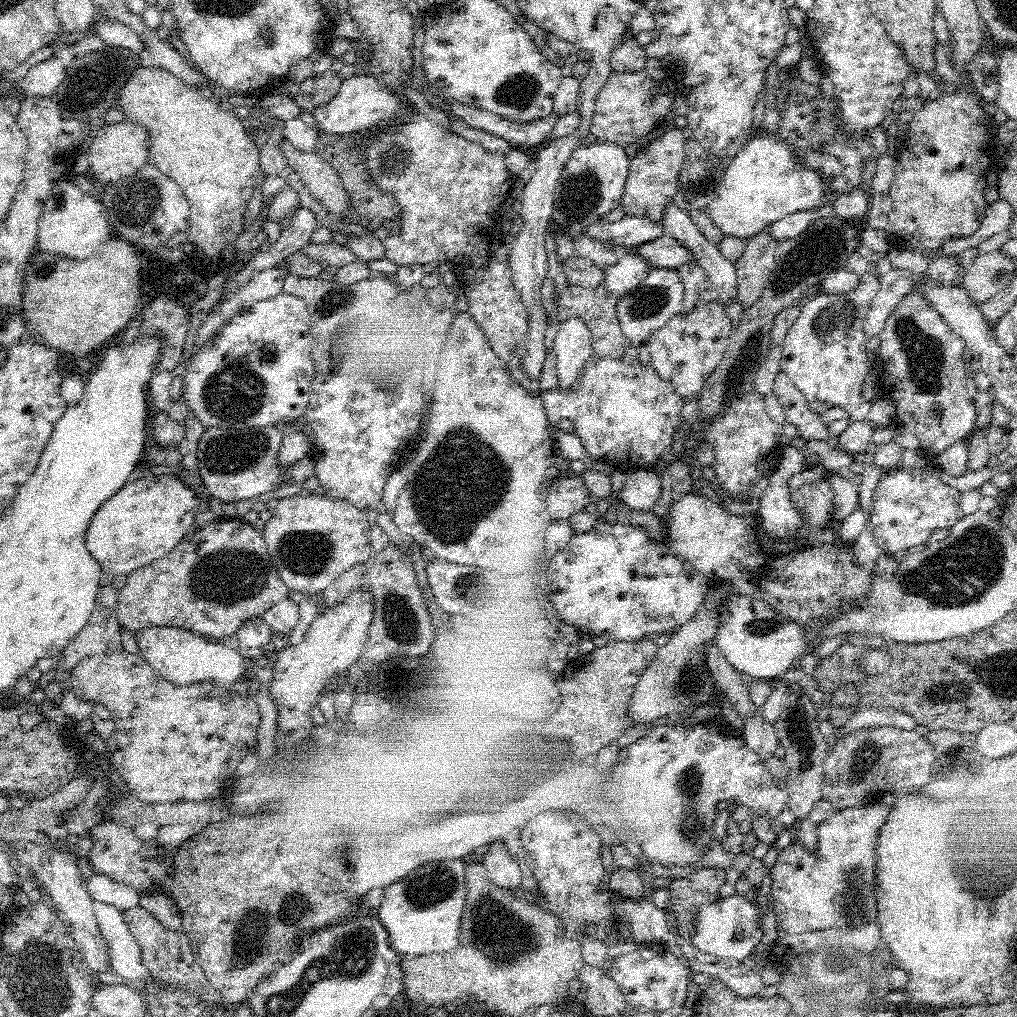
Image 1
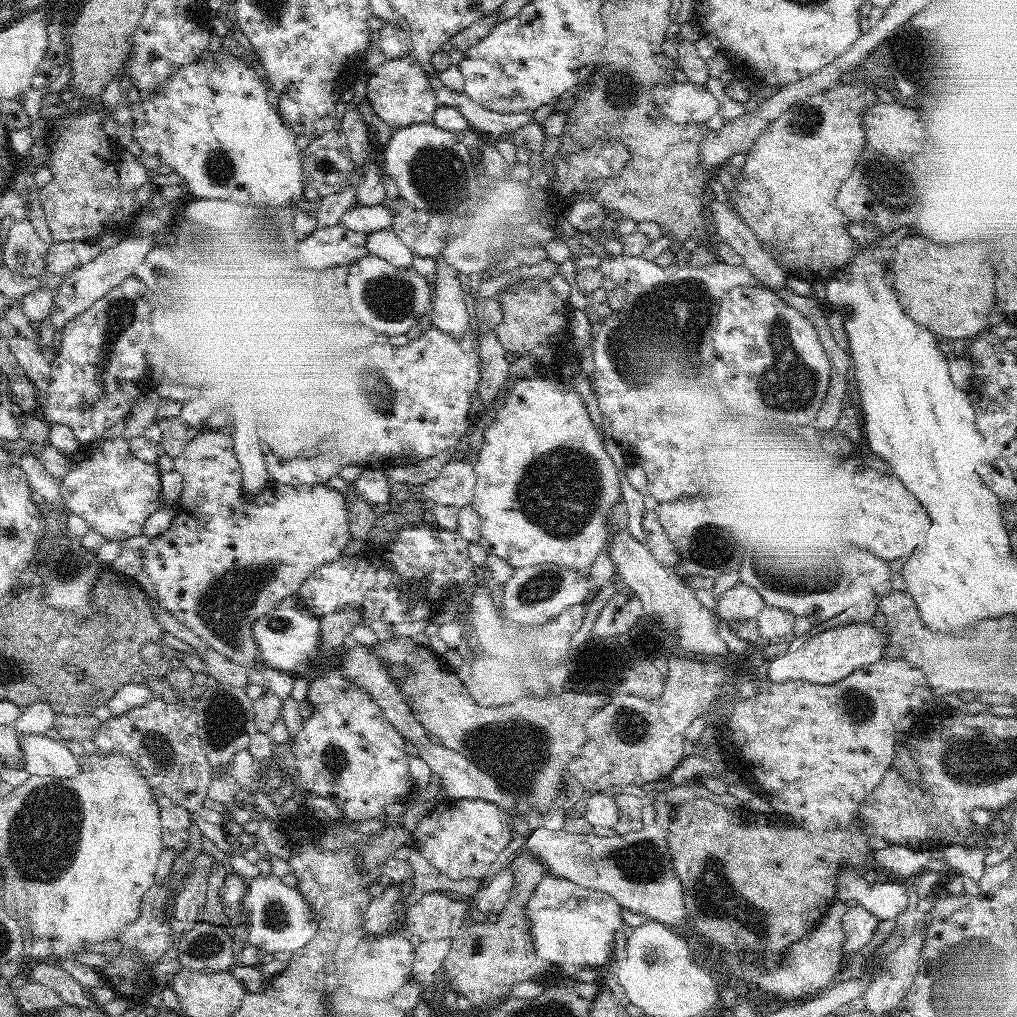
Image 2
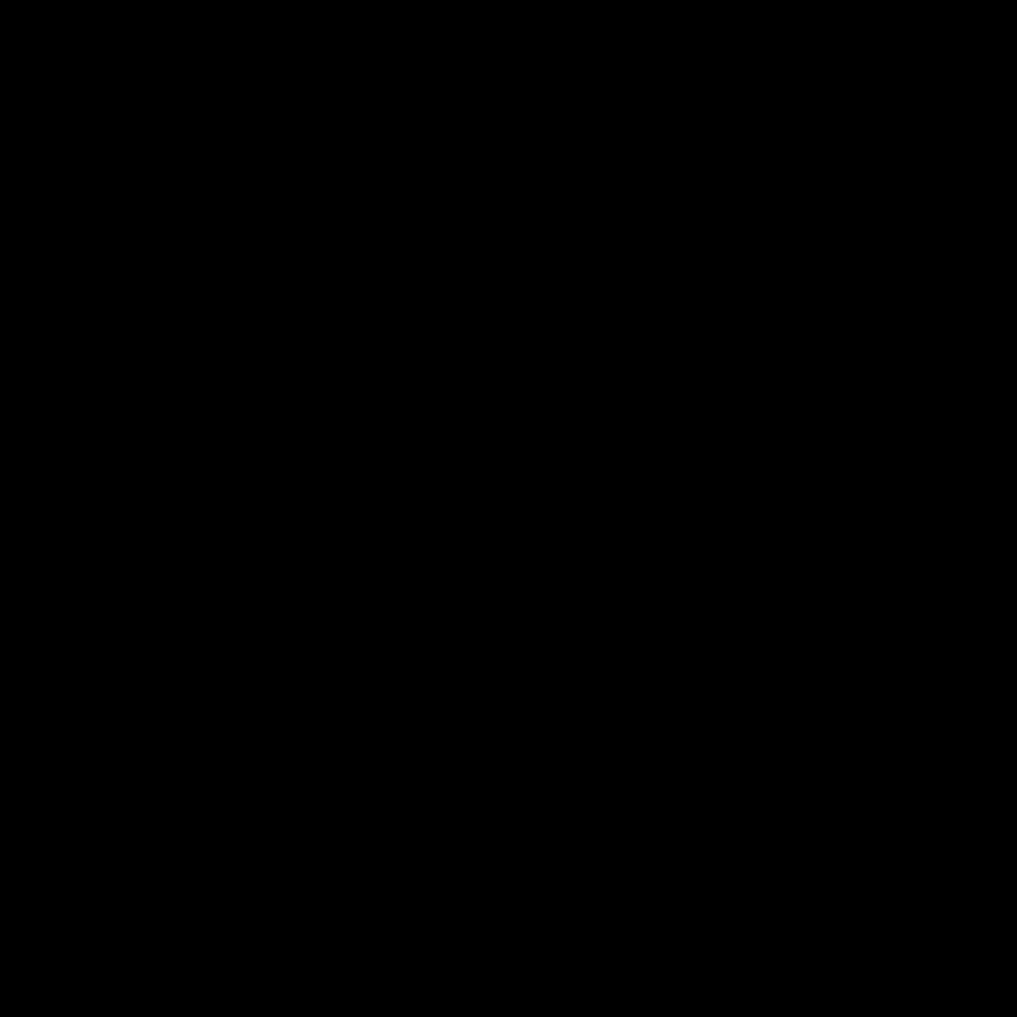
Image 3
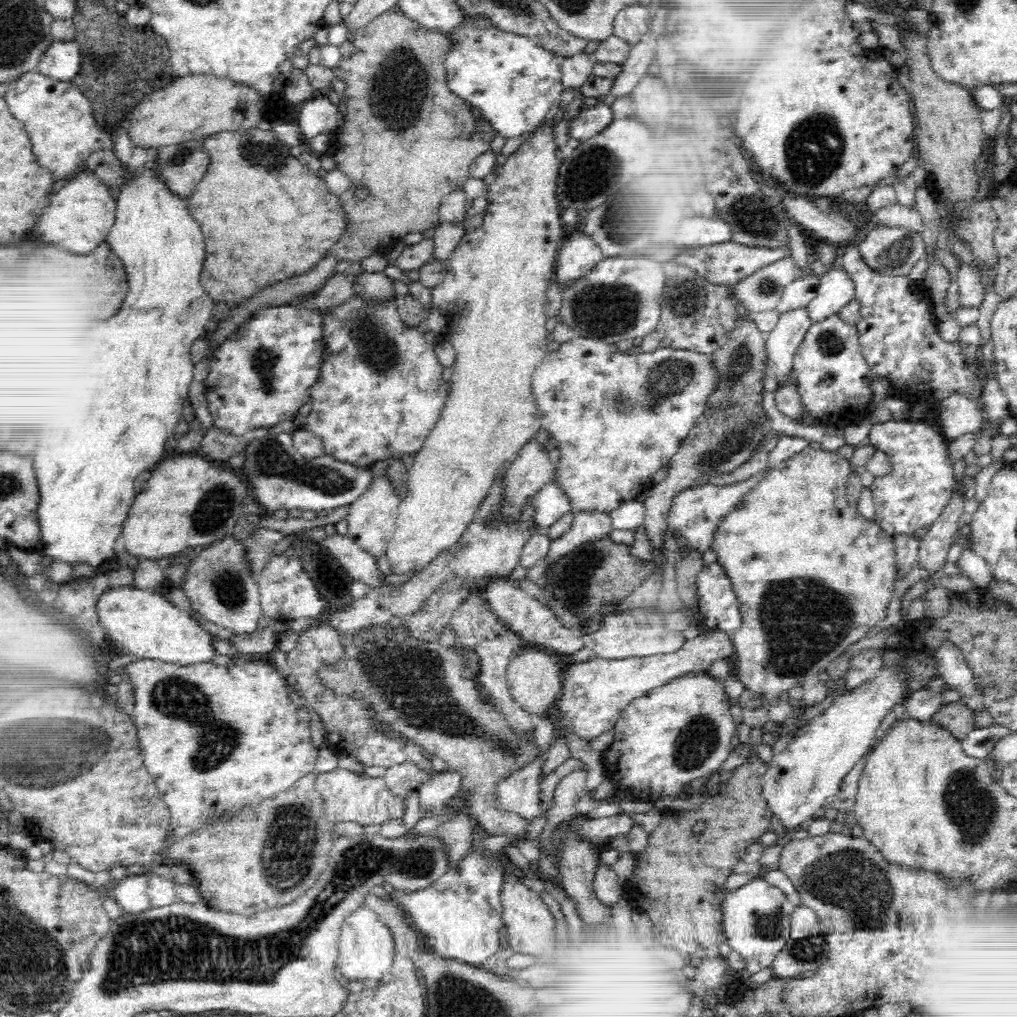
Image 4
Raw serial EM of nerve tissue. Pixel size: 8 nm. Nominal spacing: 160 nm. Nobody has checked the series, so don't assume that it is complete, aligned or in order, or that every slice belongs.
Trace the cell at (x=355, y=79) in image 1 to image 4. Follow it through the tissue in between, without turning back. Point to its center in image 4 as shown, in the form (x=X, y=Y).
(x=319, y=116)

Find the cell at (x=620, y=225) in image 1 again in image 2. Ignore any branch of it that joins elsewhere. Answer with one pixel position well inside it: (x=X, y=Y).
(x=372, y=218)

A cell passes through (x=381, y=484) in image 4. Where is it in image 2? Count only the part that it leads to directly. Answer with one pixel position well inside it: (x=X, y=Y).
(x=656, y=538)

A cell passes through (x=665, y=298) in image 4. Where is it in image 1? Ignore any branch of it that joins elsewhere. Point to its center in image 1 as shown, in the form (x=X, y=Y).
(x=696, y=281)

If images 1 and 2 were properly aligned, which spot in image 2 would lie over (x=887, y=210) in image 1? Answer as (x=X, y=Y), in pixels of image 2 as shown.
(x=139, y=201)

